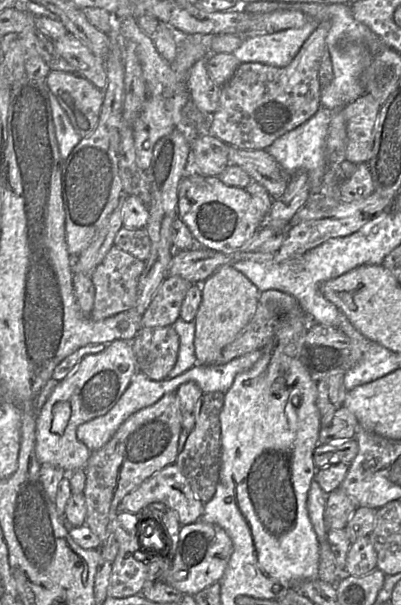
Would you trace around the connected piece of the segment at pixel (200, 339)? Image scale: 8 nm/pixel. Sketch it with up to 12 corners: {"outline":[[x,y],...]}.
{"outline":[[231,265],[201,284],[197,364],[214,365],[261,291]]}

